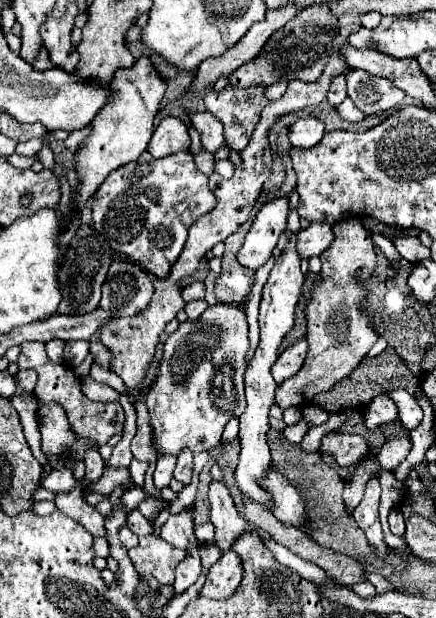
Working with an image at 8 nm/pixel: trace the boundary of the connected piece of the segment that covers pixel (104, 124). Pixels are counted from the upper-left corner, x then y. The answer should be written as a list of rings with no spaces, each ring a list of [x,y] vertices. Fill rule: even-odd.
[[[143,54],[131,68],[119,68],[111,80],[111,86],[117,90],[117,94],[95,116],[91,122],[93,132],[75,152],[75,168],[79,172],[79,202],[85,202],[109,172],[143,154],[153,134],[153,118],[159,112],[159,104],[167,92],[169,82],[159,76],[157,68],[151,64],[151,58]]]

